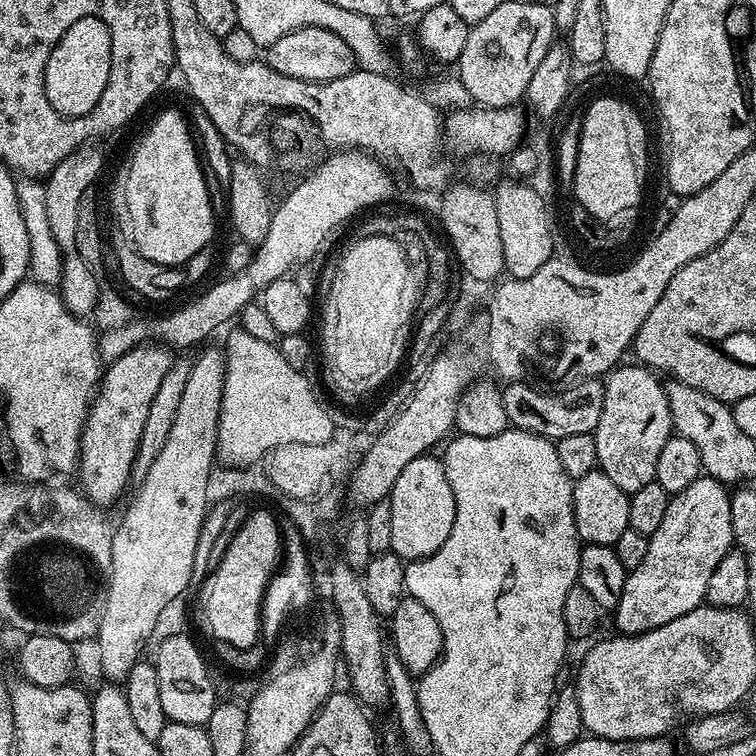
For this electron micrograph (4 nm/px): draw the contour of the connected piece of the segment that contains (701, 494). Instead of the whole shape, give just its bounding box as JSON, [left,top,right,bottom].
[614,474,734,636]

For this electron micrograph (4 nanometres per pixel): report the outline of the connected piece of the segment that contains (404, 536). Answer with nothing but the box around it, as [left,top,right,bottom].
[390,454,454,562]

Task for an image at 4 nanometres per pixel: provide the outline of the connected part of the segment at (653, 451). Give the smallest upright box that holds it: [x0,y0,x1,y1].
[594,363,672,494]

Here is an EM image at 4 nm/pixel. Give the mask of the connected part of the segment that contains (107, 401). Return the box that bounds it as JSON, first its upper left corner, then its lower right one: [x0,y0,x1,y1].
[78,342,173,506]

